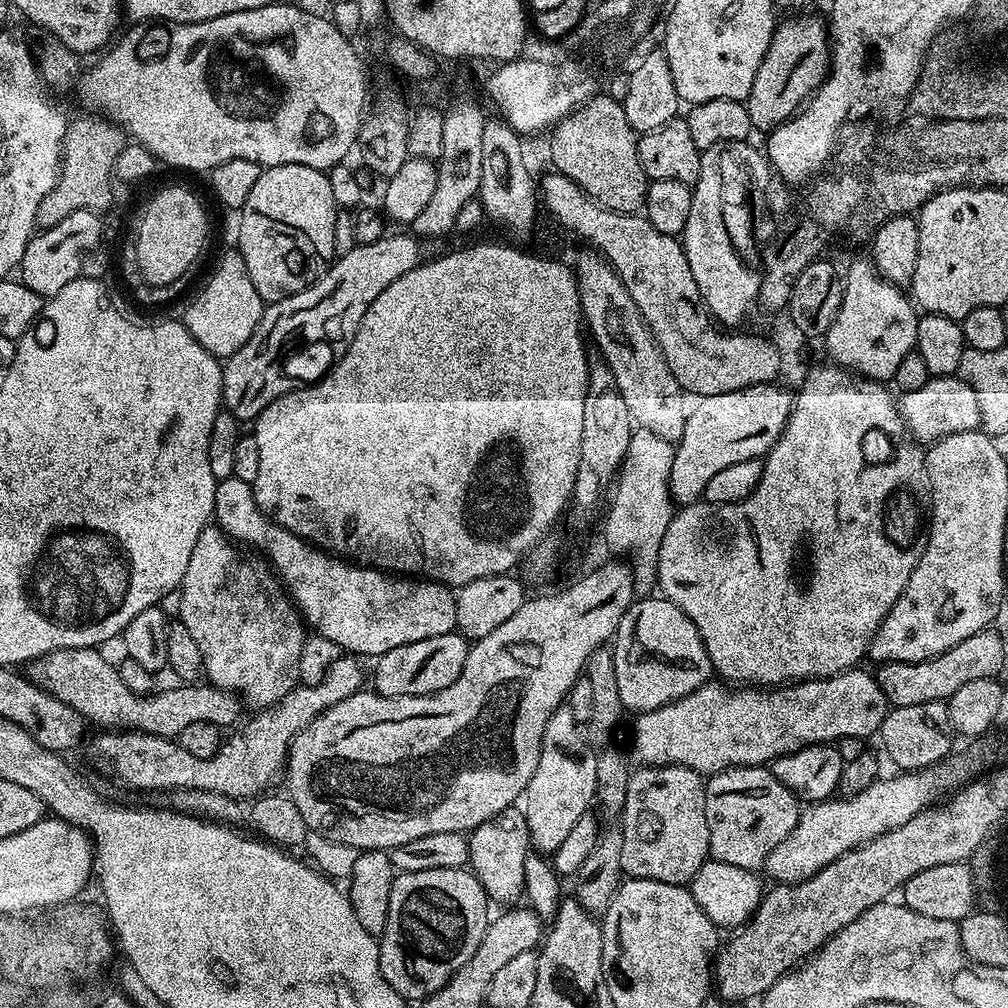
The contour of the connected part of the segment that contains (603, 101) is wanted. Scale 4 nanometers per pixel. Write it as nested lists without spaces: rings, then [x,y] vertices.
[[[597,94],[556,123],[551,136],[551,167],[570,178],[594,203],[610,212],[636,214],[643,209],[650,181],[638,158],[638,133],[626,122],[621,101]]]

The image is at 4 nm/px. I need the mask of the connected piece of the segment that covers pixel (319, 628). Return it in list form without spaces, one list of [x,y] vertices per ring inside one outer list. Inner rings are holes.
[[[232,475],[217,483],[214,520],[229,540],[239,542],[267,557],[288,595],[300,609],[307,627],[315,635],[330,638],[330,642],[337,644],[345,653],[355,654],[360,658],[379,658],[394,650],[394,646],[406,646],[410,642],[422,642],[422,638],[438,638],[438,634],[456,631],[456,592],[449,585],[423,578],[405,578],[400,574],[381,572],[379,568],[350,566],[347,559],[337,558],[275,524],[258,506],[252,493],[252,485],[242,482],[242,478]]]

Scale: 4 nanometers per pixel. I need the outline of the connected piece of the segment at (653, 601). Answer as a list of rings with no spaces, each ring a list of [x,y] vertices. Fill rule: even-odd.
[[[656,594],[649,595],[647,598],[633,599],[626,614],[622,614],[618,622],[611,649],[614,658],[614,674],[618,674],[618,694],[622,698],[625,709],[632,714],[658,710],[670,702],[686,698],[694,690],[709,683],[714,676],[710,654],[698,634],[698,626],[690,622],[687,614],[673,600],[665,600]]]

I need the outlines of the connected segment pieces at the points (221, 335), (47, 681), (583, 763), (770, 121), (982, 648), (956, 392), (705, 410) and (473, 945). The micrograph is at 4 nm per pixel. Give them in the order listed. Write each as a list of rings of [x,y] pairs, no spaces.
[[[231,250],[216,264],[212,277],[204,284],[204,289],[188,304],[182,315],[184,328],[211,356],[227,358],[233,356],[242,346],[246,346],[246,338],[254,334],[254,326],[262,318],[266,301],[254,290],[254,282],[250,282],[250,273],[246,270],[246,262],[242,262],[242,254]]]
[[[63,648],[47,652],[39,660],[31,661],[30,679],[54,698],[66,702],[66,706],[78,710],[85,721],[92,723],[93,720],[104,730],[131,730],[176,738],[193,722],[210,722],[221,730],[228,730],[241,719],[241,697],[207,682],[188,682],[180,686],[184,688],[168,688],[165,692],[156,690],[151,694],[132,692],[123,684],[119,667],[100,652],[103,651],[96,648]]]
[[[566,706],[554,710],[542,734],[538,766],[534,766],[534,774],[522,797],[522,811],[528,820],[528,839],[537,853],[555,854],[578,818],[589,815],[591,808],[588,807],[596,800],[597,782],[598,762],[576,715]]]
[[[800,14],[797,20],[784,20],[781,19],[779,23],[777,23],[776,31],[772,33],[772,41],[770,42],[770,46],[766,50],[766,54],[762,58],[762,64],[758,66],[758,72],[754,74],[754,84],[751,86],[751,90],[748,94],[747,105],[748,105],[748,113],[750,114],[751,124],[753,129],[757,131],[762,130],[762,132],[772,131],[776,126],[783,124],[784,121],[788,120],[789,117],[795,115],[797,110],[806,102],[807,98],[812,95],[813,92],[824,82],[825,77],[828,75],[830,71],[830,37],[828,35],[828,30],[823,19],[820,20],[816,16],[808,16],[812,14]]]
[[[985,630],[958,642],[950,650],[922,662],[890,662],[880,664],[874,675],[884,697],[893,708],[918,706],[918,702],[947,702],[966,682],[978,678],[996,678],[1004,668],[1004,640],[993,630]]]
[[[959,375],[931,377],[926,386],[903,393],[898,403],[906,426],[921,442],[935,442],[950,434],[975,432],[981,427],[978,394]]]
[[[775,383],[771,384],[755,384],[749,388],[743,388],[742,390],[734,390],[733,392],[727,392],[726,394],[714,394],[713,396],[701,396],[695,401],[696,405],[691,405],[688,417],[686,418],[686,426],[682,430],[682,438],[679,444],[676,445],[676,453],[674,454],[674,466],[670,466],[670,494],[673,501],[677,505],[683,506],[686,504],[697,503],[703,497],[706,490],[706,482],[710,482],[710,478],[714,478],[714,474],[718,474],[718,470],[723,470],[726,466],[734,466],[734,462],[746,462],[747,460],[759,460],[767,457],[768,451],[771,450],[778,442],[778,438],[784,432],[786,422],[790,418],[792,413],[792,402],[794,399],[793,393],[787,392],[784,388],[776,388]]]
[[[467,867],[439,868],[438,870],[418,870],[402,872],[393,879],[390,890],[390,910],[386,918],[384,932],[378,938],[380,946],[380,972],[392,989],[404,997],[405,1001],[422,1002],[430,994],[442,990],[452,975],[466,962],[470,954],[478,950],[482,934],[486,934],[490,919],[490,901],[484,887]]]

